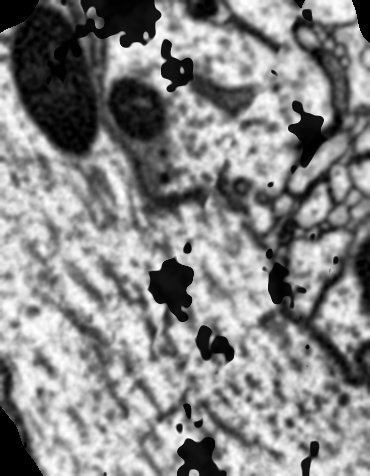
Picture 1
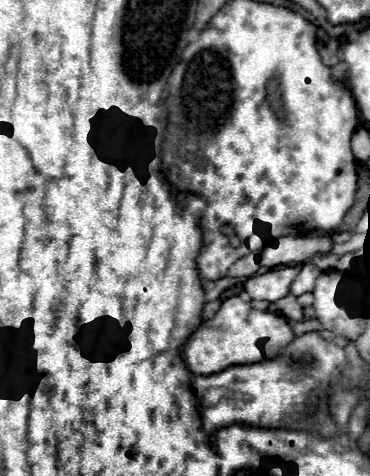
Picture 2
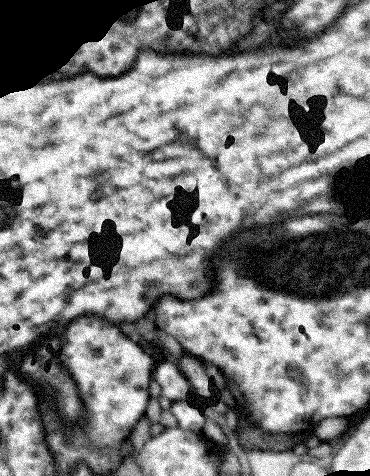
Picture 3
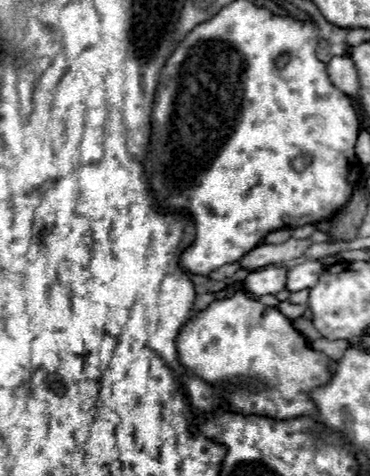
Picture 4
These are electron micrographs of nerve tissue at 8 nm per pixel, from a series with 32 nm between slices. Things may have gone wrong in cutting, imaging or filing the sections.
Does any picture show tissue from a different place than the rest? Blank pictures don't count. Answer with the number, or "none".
none

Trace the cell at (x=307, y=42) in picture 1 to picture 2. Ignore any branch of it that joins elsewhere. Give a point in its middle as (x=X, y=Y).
(x=363, y=144)

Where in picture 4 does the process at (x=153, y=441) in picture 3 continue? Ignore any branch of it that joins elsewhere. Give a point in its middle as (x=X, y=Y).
(x=347, y=298)

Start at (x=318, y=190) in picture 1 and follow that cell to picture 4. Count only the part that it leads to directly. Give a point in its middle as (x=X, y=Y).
(x=268, y=282)

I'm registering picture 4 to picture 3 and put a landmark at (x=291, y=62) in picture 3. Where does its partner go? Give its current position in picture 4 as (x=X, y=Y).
(x=6, y=62)

